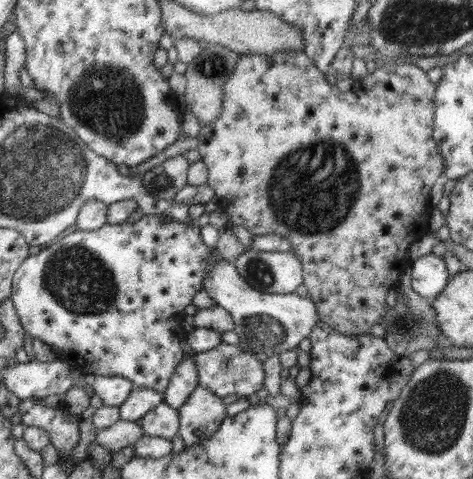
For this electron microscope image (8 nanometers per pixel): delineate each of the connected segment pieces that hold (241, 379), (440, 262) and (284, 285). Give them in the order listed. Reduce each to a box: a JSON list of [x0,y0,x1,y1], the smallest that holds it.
[[196,343,265,398],[410,253,451,298],[234,247,303,294]]

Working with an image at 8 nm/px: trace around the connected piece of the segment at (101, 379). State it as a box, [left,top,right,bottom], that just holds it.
[85,374,134,406]

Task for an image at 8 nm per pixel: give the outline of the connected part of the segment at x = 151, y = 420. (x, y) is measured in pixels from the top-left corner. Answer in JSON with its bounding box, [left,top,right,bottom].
[138,402,179,440]

